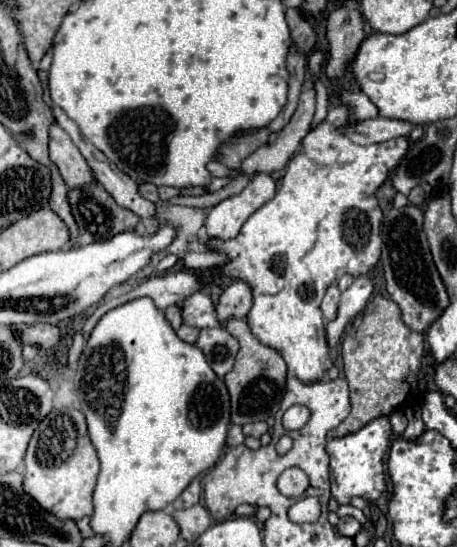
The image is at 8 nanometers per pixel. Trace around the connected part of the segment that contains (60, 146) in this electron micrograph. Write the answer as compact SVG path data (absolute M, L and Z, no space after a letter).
M58 124L50 128L50 160L58 166L70 190L88 186L88 182L96 182L96 176L92 174L86 158Z

